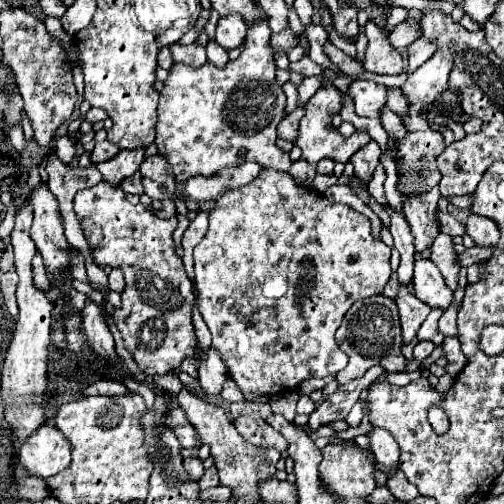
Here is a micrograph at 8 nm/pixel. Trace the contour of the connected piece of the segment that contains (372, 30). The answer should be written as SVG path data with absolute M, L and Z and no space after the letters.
M374 21L366 23L366 37L368 37L368 49L366 49L366 61L364 67L370 73L386 73L386 75L398 75L404 69L402 55L392 49L386 41L386 33L380 31L380 27Z

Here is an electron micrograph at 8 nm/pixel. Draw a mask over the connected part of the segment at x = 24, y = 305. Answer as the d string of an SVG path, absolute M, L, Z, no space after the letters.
M24 203L14 217L16 225L12 231L12 247L16 253L16 273L20 275L18 281L18 323L16 331L12 335L4 367L2 367L2 399L6 405L6 421L14 427L16 435L20 441L24 441L28 435L32 435L44 421L42 413L42 403L44 397L42 393L46 391L46 357L48 357L48 343L50 343L50 313L52 313L52 303L46 297L42 289L38 289L32 281L32 257L38 253L36 243L30 237L30 225L32 225L32 205Z

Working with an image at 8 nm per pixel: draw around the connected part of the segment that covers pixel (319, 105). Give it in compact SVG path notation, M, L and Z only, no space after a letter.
M326 83L324 87L320 87L312 99L306 103L306 115L302 117L300 121L300 127L298 127L298 137L294 141L296 147L300 147L302 151L302 159L308 163L308 165L316 165L320 159L332 159L336 163L346 163L360 147L364 147L368 141L370 141L370 135L364 133L364 131L356 131L352 137L342 137L338 131L330 131L326 129L328 121L330 121L330 115L332 113L338 113L342 107L342 97L338 93L338 89L330 83Z

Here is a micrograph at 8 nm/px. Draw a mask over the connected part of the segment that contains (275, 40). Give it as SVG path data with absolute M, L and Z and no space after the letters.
M286 27L284 31L280 31L278 35L272 35L270 37L270 47L274 49L274 53L276 51L284 51L284 53L288 53L290 49L294 49L296 45L298 45L298 35L290 29L290 27Z

